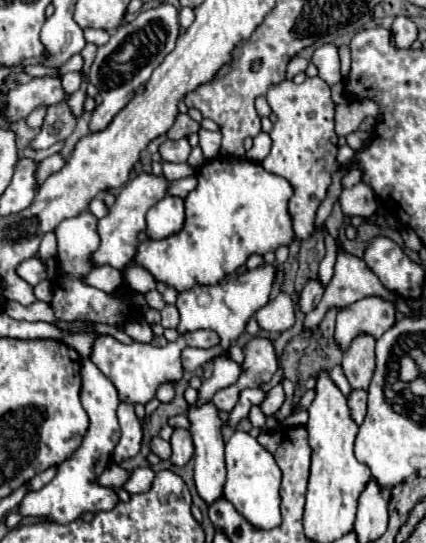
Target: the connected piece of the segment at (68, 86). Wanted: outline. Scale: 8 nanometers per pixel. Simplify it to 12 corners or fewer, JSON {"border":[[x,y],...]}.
{"border":[[67,72],[61,78],[65,92],[79,90],[81,74]]}

